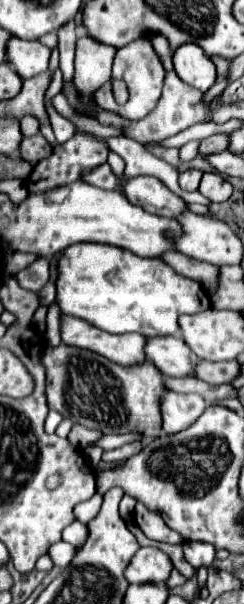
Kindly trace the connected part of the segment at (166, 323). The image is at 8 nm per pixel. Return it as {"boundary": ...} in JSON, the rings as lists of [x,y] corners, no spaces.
{"boundary":[[[73,244],[73,248],[65,248],[57,260],[57,306],[63,314],[87,320],[89,324],[111,332],[125,334],[137,332],[147,338],[153,336],[169,336],[179,334],[177,318],[181,314],[197,314],[211,306],[207,290],[191,278],[179,276],[169,268],[161,258],[141,258],[133,256],[133,252],[125,252],[123,248],[109,248],[109,244]]]}

